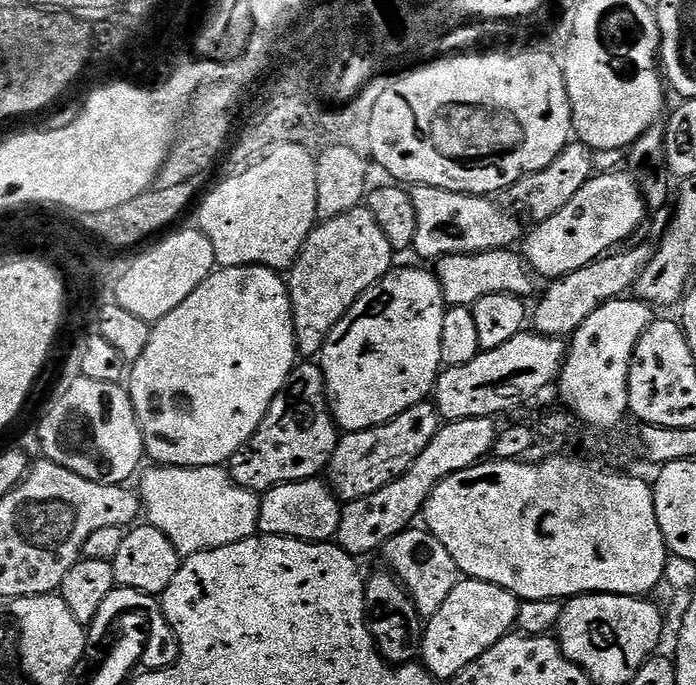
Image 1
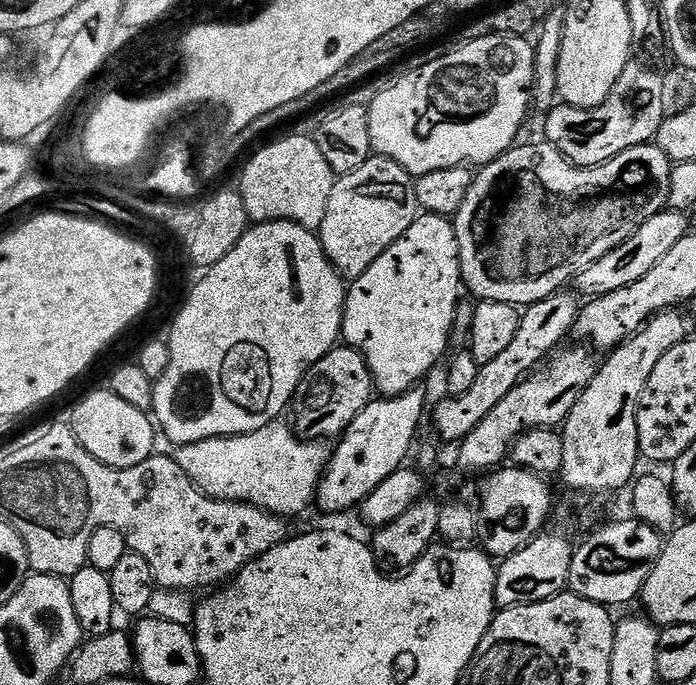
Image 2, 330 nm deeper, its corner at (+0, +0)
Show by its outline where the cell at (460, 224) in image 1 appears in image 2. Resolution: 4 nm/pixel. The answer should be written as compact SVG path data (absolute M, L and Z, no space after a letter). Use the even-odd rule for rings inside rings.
M547 142L523 144L509 148L497 160L491 160L473 175L470 194L466 194L466 202L462 202L462 210L458 210L454 217L456 236L464 236L466 228L470 228L472 234L476 234L476 240L458 240L458 248L460 250L460 278L463 287L467 291L469 288L476 295L477 301L506 302L517 306L537 304L539 300L545 300L547 296L553 296L555 292L561 291L567 285L564 284L567 280L568 283L575 281L580 272L586 270L586 266L598 262L598 258L602 258L606 254L610 254L610 250L622 246L622 242L626 242L626 238L633 236L647 220L654 218L654 214L665 211L669 207L674 162L654 142L634 146L614 158L610 158L610 162L593 168L580 168L577 164L571 164L553 144Z

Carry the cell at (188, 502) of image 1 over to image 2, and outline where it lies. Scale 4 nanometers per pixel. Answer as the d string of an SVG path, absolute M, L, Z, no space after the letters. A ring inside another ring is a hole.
M283 419L273 420L271 424L262 426L262 430L254 430L250 434L219 436L189 444L179 444L164 438L157 443L155 455L178 462L178 466L186 470L188 477L213 500L241 500L247 504L257 504L273 516L293 518L292 516L306 511L308 507L313 507L316 489L319 488L324 471L328 468L330 452L324 449L327 447L323 443L301 438L291 423L284 423Z

